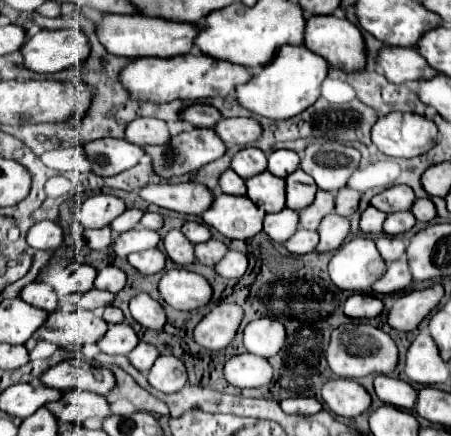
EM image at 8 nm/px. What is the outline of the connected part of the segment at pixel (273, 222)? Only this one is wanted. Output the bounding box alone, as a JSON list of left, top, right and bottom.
[263,208,299,242]

